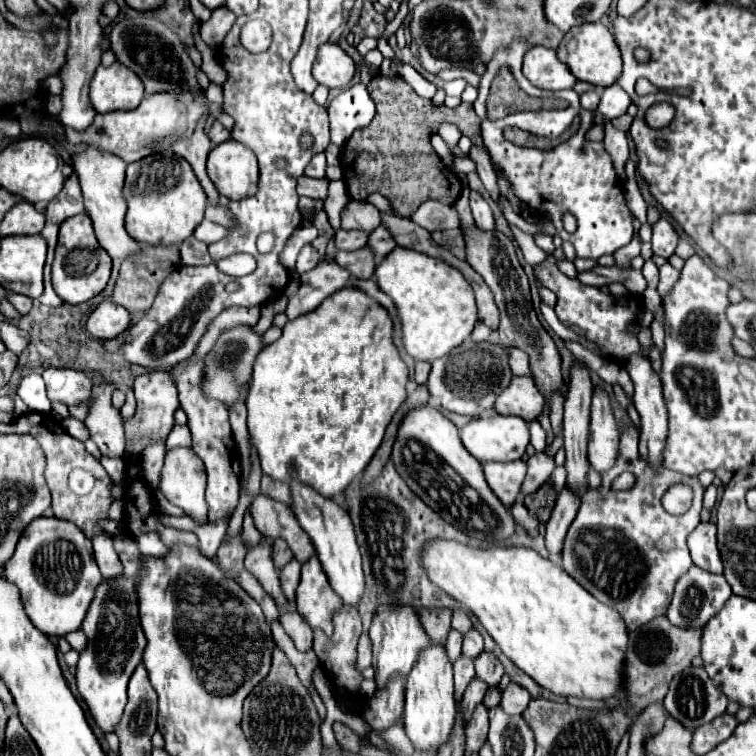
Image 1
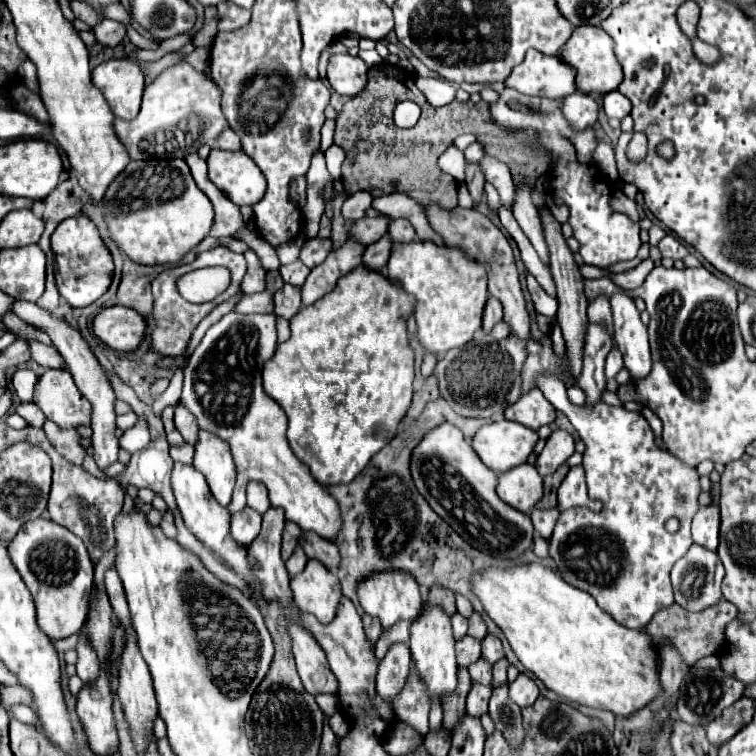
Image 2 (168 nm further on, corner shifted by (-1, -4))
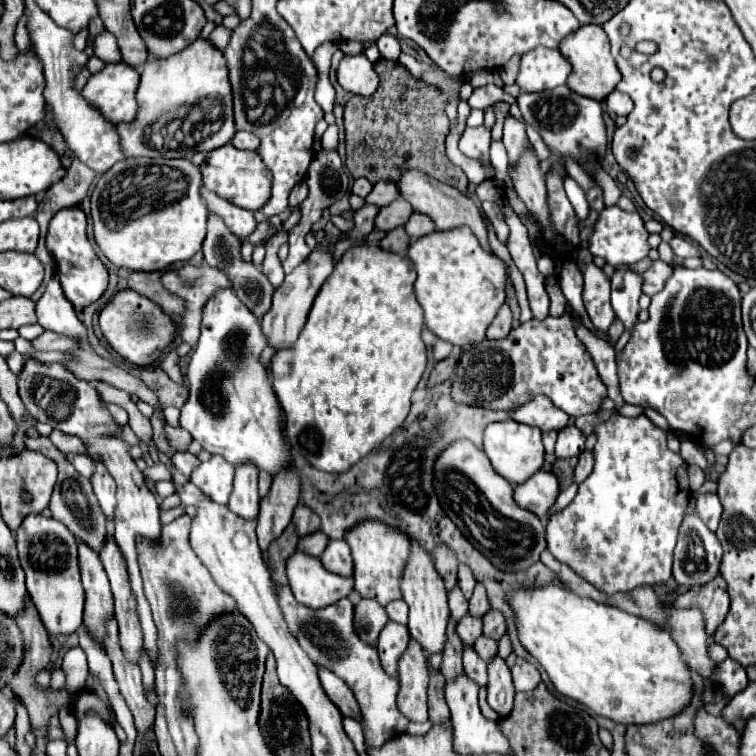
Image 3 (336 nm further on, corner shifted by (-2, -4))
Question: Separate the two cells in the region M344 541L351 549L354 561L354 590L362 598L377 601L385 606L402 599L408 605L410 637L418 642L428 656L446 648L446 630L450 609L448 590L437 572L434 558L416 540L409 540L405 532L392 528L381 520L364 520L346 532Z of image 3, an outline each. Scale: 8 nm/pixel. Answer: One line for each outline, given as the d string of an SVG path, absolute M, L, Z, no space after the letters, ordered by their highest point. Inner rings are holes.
M364 520L346 532L344 541L351 549L354 561L354 590L362 598L377 601L385 606L402 599L402 571L410 556L410 540L399 528L392 528L381 520Z
M410 540L410 556L402 571L402 601L408 605L408 623L410 637L418 642L428 656L442 652L446 648L446 630L450 609L448 607L448 590L441 574L437 572L434 558L416 540Z

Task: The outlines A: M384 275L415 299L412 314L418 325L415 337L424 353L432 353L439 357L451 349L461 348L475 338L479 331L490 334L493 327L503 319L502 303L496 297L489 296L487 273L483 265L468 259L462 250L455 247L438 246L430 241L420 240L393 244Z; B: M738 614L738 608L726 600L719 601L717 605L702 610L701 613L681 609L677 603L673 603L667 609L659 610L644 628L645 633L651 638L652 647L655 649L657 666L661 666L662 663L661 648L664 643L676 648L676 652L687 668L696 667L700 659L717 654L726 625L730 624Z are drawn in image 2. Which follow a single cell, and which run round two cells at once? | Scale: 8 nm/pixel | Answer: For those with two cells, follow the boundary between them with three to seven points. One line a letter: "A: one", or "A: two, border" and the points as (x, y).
A: two, border (489, 296), (483, 307), (481, 330)
B: one

